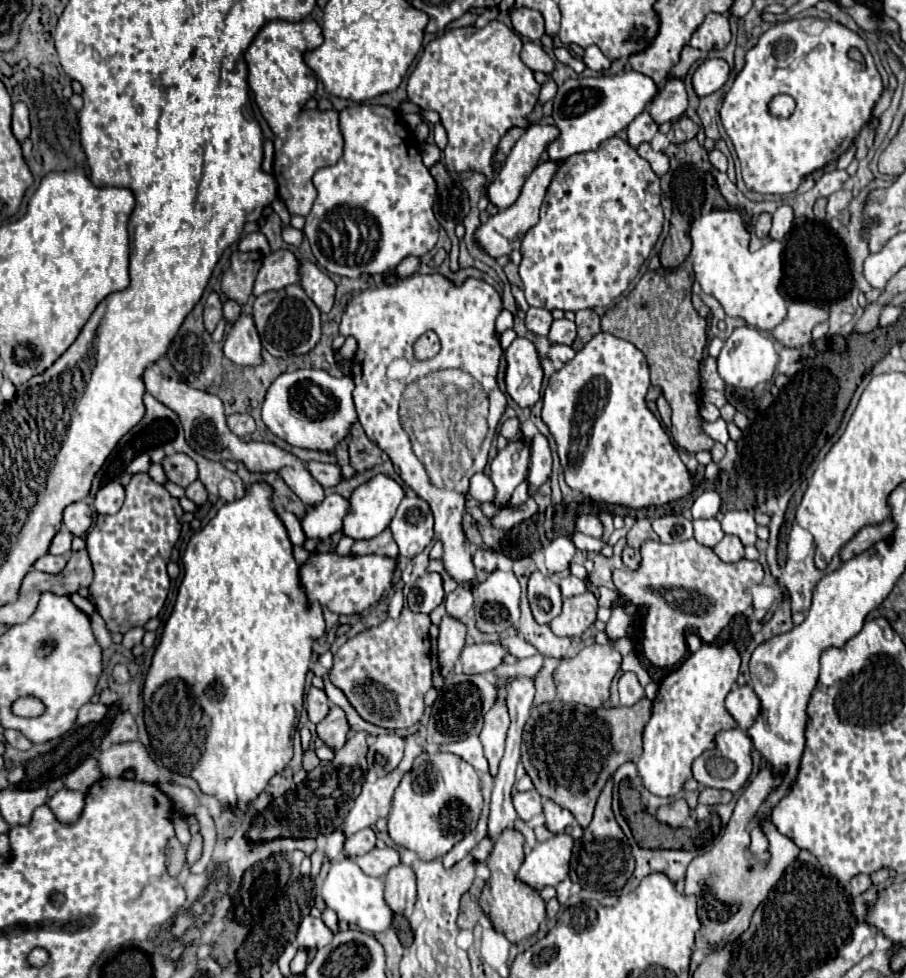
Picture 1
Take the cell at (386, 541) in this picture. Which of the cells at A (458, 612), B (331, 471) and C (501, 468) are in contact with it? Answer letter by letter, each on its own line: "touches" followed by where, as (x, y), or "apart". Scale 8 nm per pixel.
A: apart
B: apart
C: apart

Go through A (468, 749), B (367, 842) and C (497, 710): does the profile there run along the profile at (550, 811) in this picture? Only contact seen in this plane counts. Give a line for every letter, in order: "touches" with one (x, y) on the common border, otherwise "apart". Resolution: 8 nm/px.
A: apart
B: apart
C: apart

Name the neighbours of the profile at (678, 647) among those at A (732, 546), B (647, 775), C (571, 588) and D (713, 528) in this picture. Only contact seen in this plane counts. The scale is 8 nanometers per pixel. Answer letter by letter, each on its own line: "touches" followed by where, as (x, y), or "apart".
A: touches (722, 559)
B: touches (680, 663)
C: apart
D: touches (701, 543)

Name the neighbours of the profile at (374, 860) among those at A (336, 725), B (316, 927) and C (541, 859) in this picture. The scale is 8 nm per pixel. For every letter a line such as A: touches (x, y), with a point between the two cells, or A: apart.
A: apart
B: apart
C: apart

